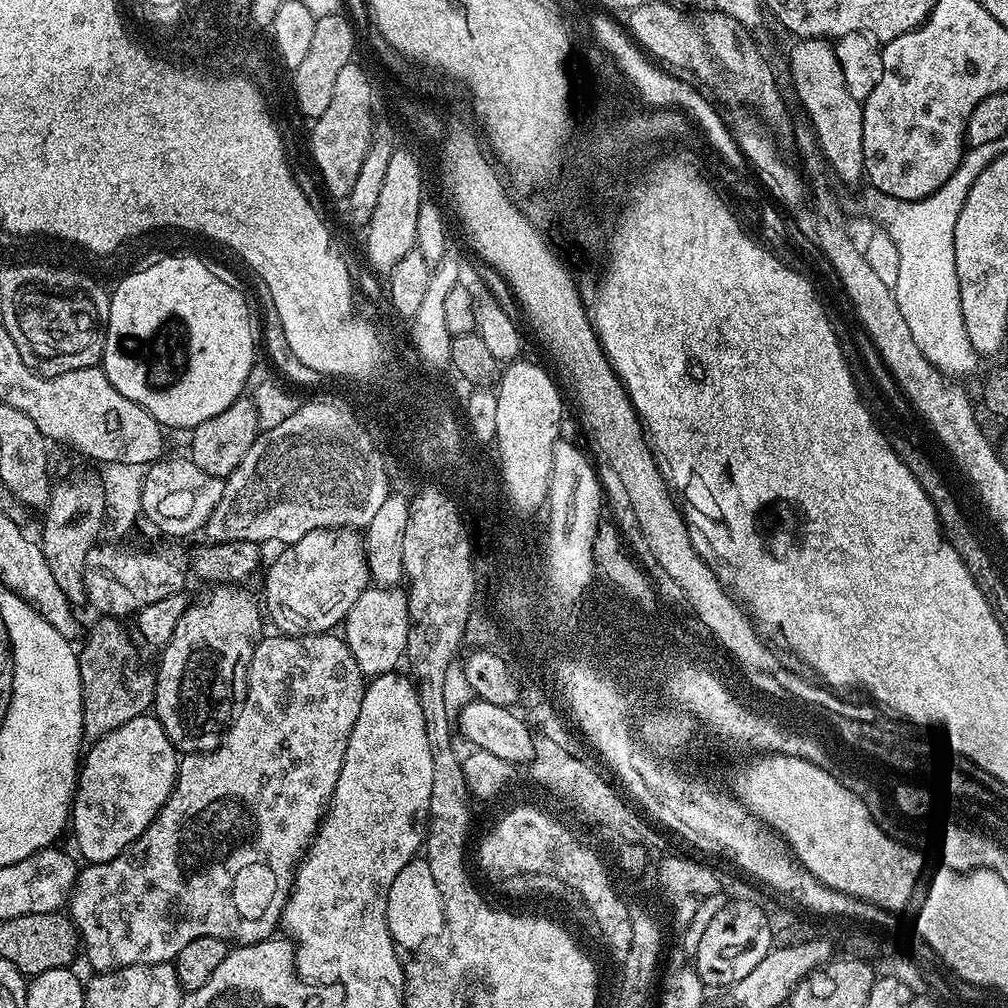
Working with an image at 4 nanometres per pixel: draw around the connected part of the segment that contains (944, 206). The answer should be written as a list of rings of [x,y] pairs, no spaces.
[[[985,142],[982,146],[971,146],[965,151],[958,170],[934,194],[921,200],[903,200],[890,198],[877,188],[865,187],[860,196],[864,212],[876,224],[884,227],[886,235],[896,247],[896,256],[900,265],[896,268],[894,291],[898,310],[910,326],[918,350],[926,354],[929,362],[949,378],[964,376],[978,360],[964,325],[962,302],[960,301],[959,276],[955,268],[955,223],[963,208],[964,199],[970,194],[971,184],[985,170],[984,164],[998,158],[1004,144]]]

